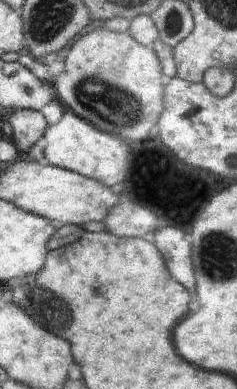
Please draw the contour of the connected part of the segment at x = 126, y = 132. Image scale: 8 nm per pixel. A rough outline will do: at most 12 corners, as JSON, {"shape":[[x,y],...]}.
{"shape":[[128,31],[70,46],[51,87],[66,109],[146,140],[166,104],[163,65]]}

